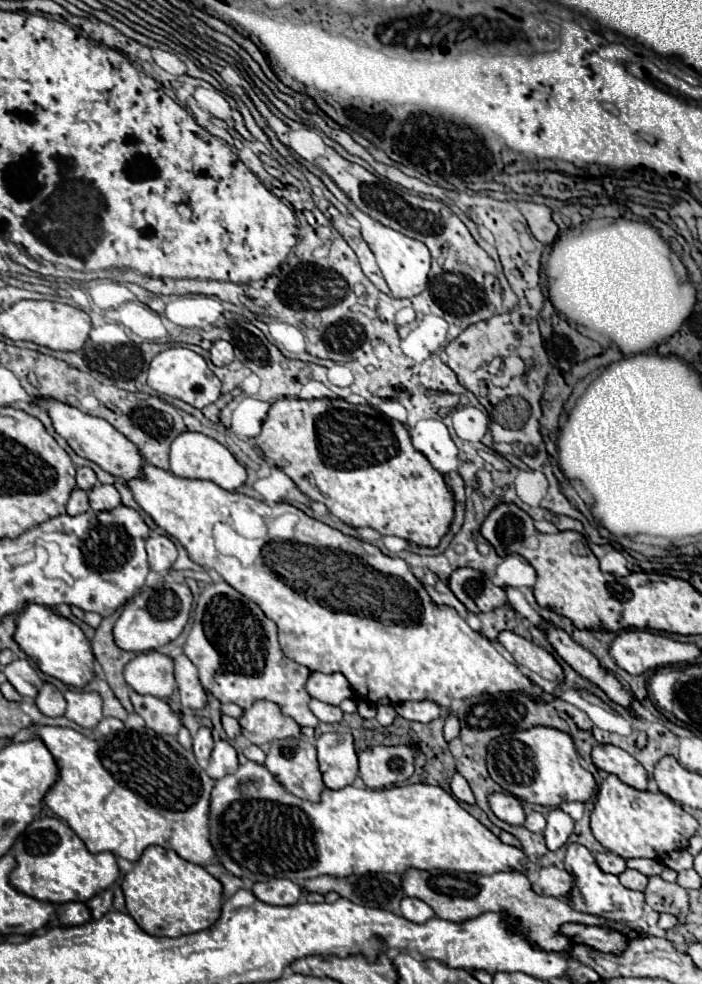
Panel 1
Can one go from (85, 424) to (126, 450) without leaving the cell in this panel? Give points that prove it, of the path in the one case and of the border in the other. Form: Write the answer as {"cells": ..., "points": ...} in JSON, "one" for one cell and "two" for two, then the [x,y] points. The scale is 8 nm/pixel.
{"cells":"one","points":[[106,436]]}

